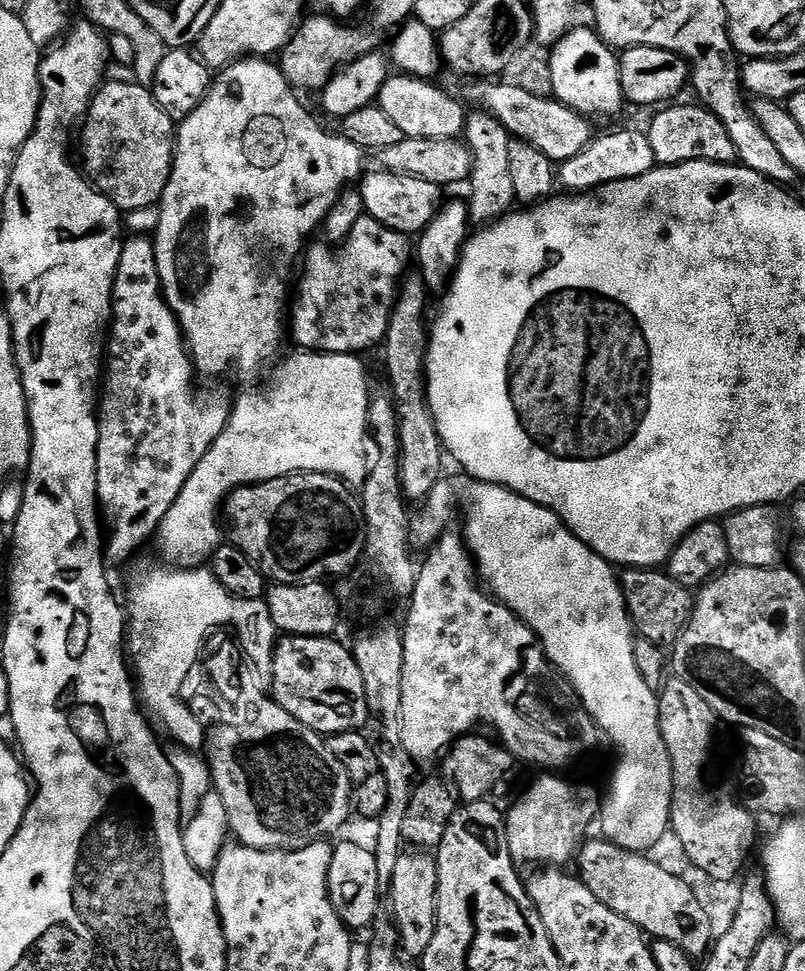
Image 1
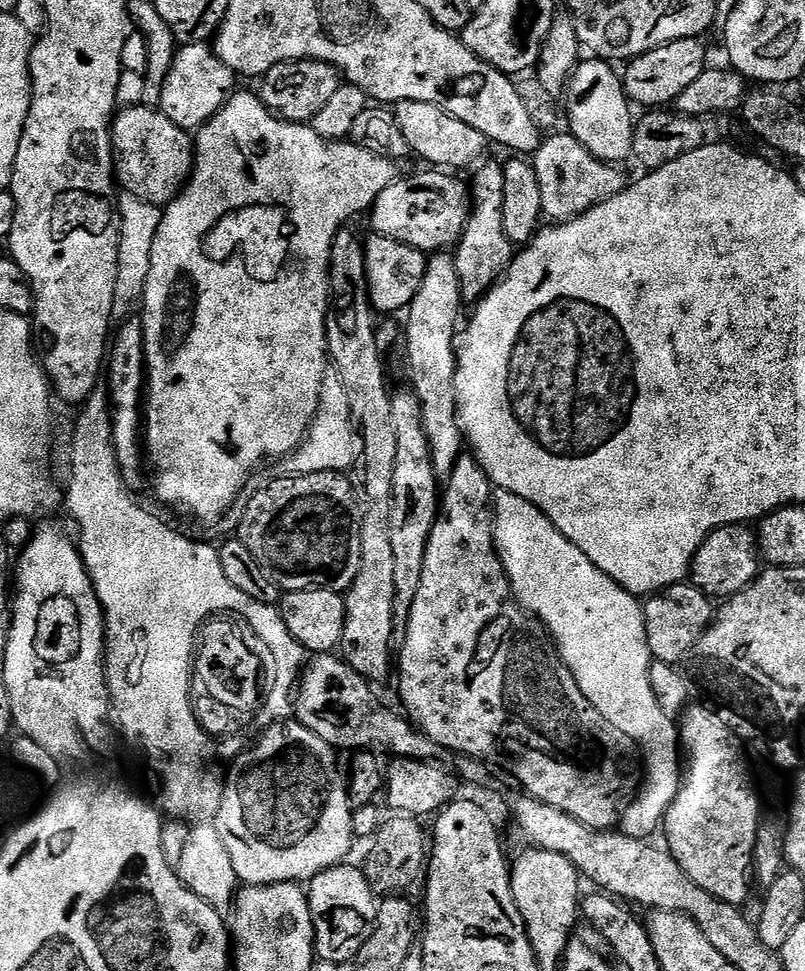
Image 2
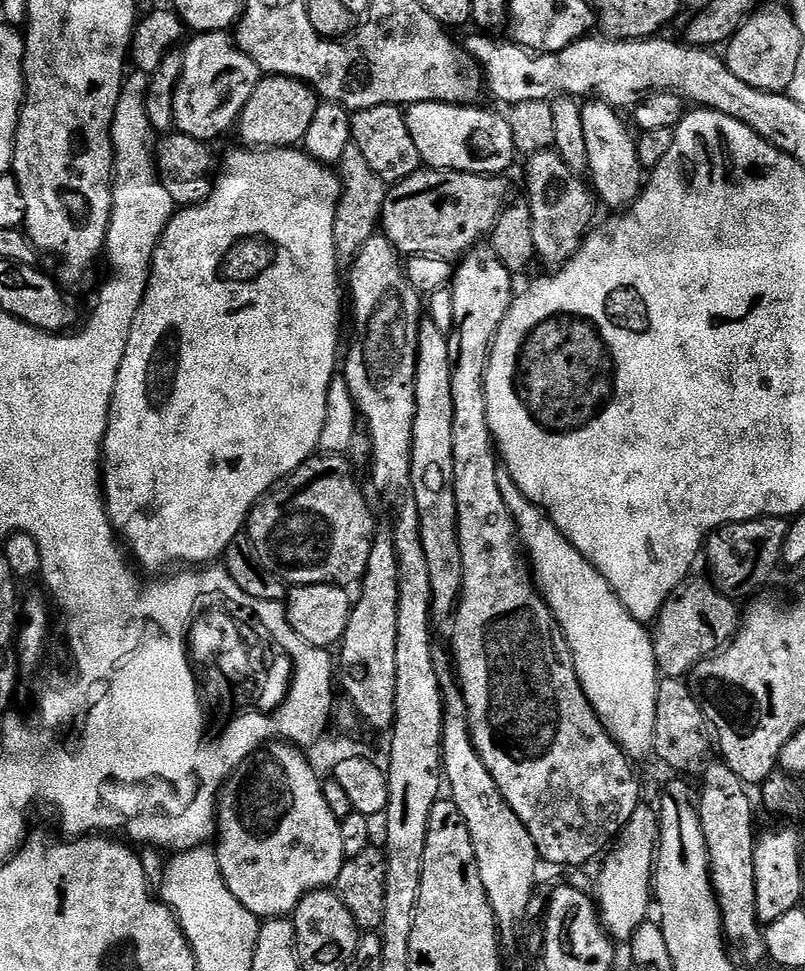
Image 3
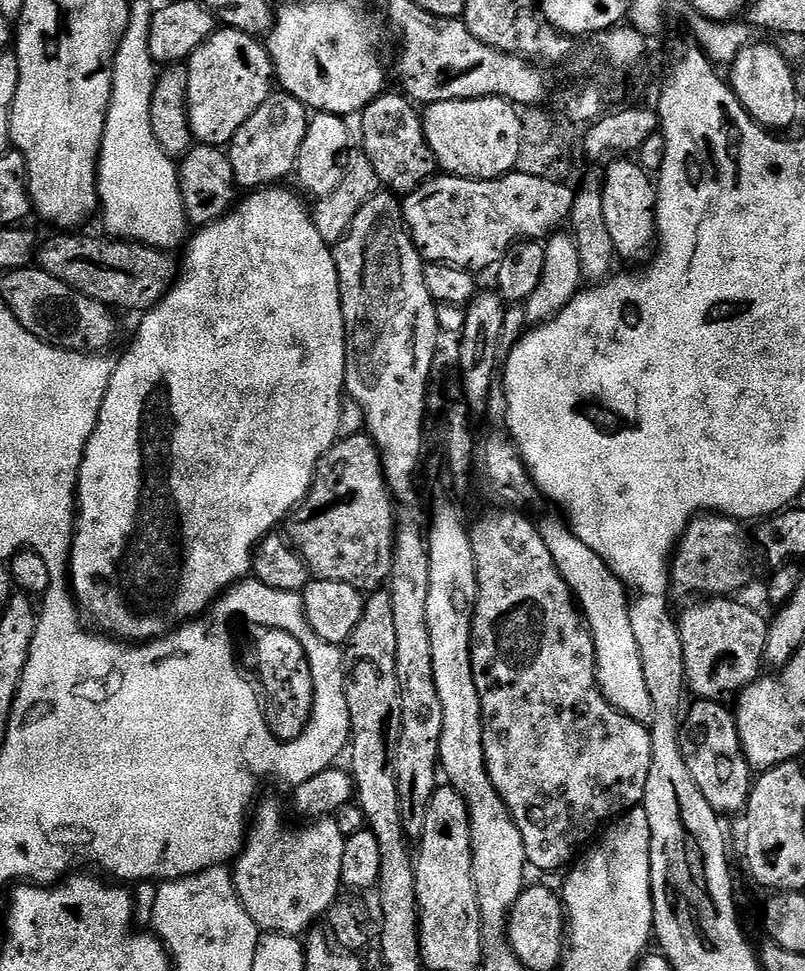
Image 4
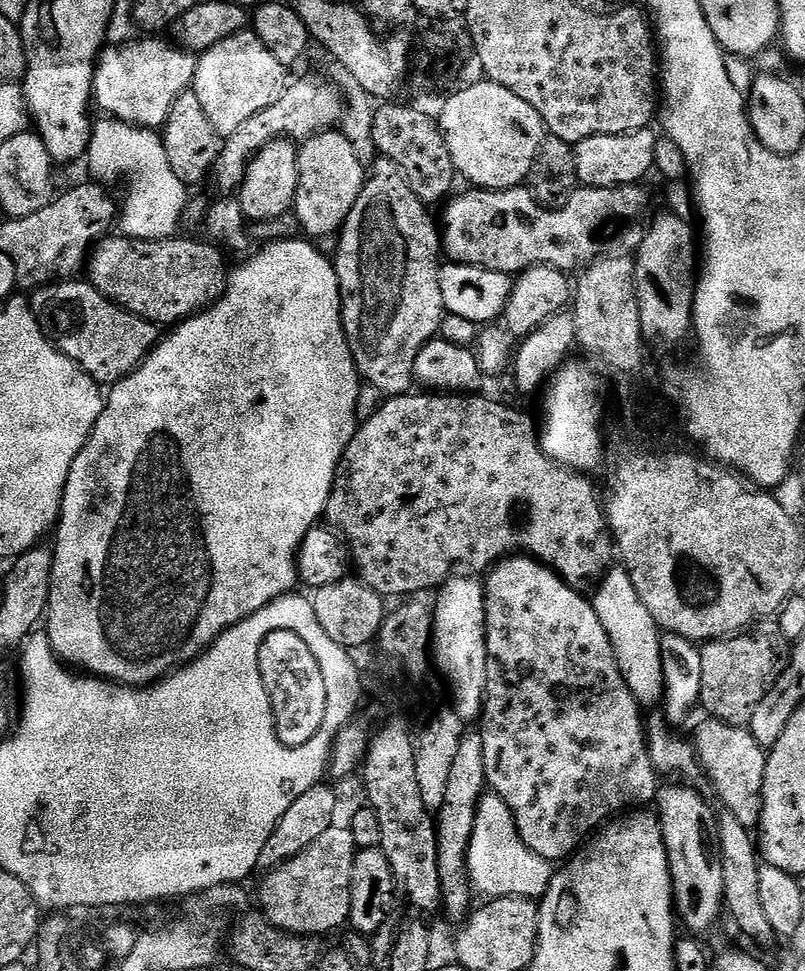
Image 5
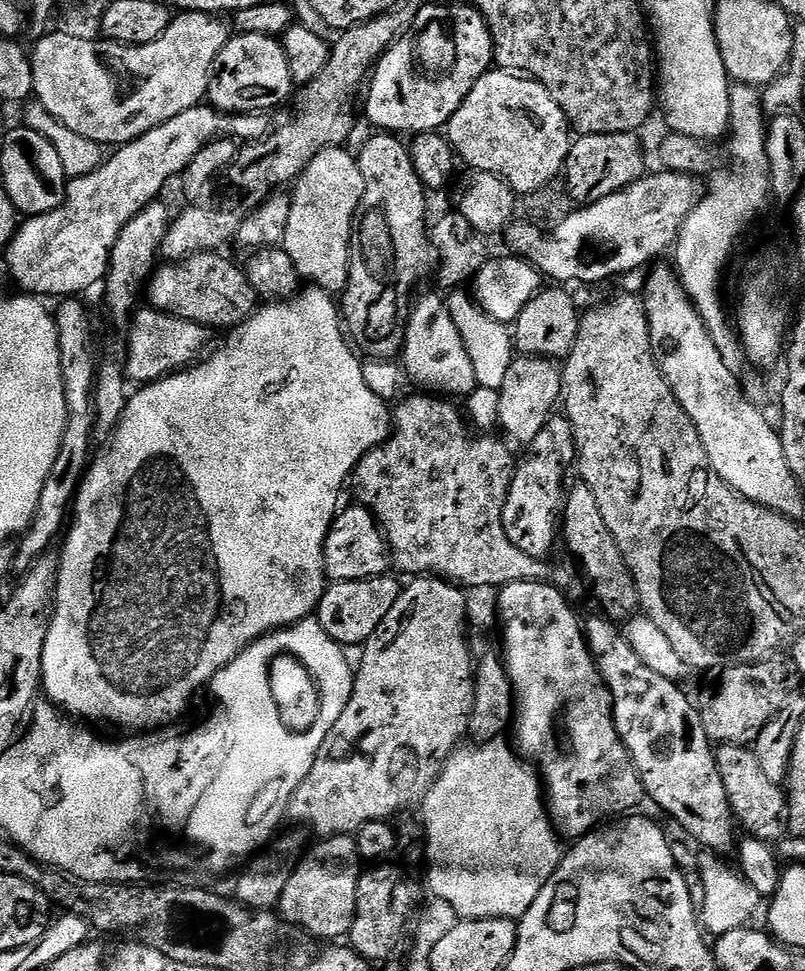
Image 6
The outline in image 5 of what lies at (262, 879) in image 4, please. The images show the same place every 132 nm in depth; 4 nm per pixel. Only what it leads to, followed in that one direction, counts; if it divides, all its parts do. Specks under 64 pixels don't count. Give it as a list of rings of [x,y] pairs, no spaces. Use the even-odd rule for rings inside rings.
[[[333,826],[302,854],[290,858],[267,873],[260,884],[259,911],[274,926],[296,936],[313,938],[323,932],[347,925],[352,901],[352,867],[357,854],[352,831],[346,826]]]

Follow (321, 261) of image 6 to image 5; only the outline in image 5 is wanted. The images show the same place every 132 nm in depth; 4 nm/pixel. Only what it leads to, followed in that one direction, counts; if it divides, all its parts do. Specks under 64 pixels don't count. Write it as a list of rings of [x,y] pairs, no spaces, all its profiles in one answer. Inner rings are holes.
[[[329,130],[303,141],[298,148],[298,190],[294,213],[300,219],[300,228],[305,237],[328,236],[339,233],[344,226],[344,219],[350,214],[354,202],[360,197],[366,179],[366,164],[358,160],[354,154],[354,146],[350,144],[340,130]]]

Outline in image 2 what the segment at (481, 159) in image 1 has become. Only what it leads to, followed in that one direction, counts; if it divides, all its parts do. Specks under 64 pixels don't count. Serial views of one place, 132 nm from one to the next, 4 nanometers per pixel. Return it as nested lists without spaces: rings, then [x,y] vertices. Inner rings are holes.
[[[491,158],[485,159],[472,174],[472,180],[470,179],[472,213],[468,215],[464,233],[454,248],[460,298],[464,302],[483,300],[492,285],[507,272],[514,259],[514,245],[510,242],[510,238],[506,238],[506,226],[502,223],[502,206],[506,199],[503,163],[495,164]]]

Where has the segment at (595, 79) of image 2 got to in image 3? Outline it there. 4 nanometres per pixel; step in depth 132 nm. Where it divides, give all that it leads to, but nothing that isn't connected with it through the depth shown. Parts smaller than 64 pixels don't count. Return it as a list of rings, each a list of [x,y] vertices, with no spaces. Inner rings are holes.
[[[597,99],[582,107],[582,130],[586,133],[586,150],[590,153],[590,184],[599,203],[616,208],[612,210],[624,210],[631,206],[640,196],[646,180],[636,149],[637,137],[632,136],[633,129],[628,129],[620,116],[623,115],[617,109]]]

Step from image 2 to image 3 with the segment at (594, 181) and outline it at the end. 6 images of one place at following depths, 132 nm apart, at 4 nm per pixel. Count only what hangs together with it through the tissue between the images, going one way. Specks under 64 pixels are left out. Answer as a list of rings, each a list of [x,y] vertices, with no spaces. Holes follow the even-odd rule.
[[[555,150],[536,152],[527,157],[528,163],[528,196],[530,218],[534,218],[534,246],[536,260],[549,264],[555,270],[561,264],[568,263],[575,256],[580,245],[584,243],[593,227],[592,215],[598,209],[598,200],[593,189],[581,177],[575,176],[562,162]]]

